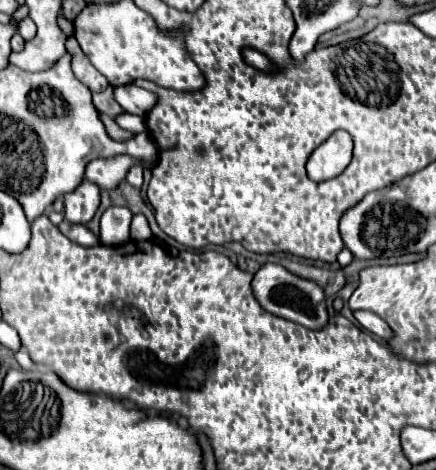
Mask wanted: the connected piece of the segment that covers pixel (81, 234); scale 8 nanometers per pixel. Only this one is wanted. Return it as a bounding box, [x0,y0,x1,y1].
[60,220,100,246]

